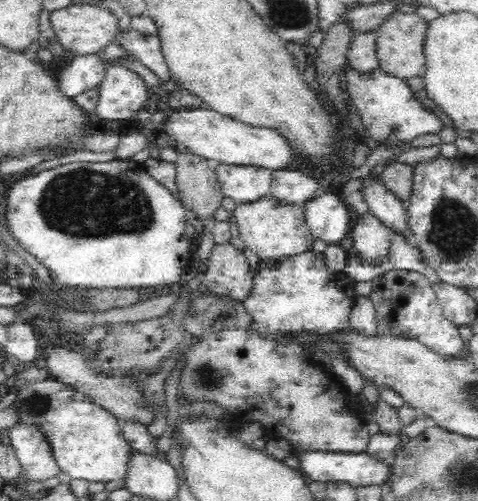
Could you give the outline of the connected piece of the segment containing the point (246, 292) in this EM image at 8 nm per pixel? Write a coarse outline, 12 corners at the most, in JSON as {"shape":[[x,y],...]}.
{"shape":[[215,244],[206,263],[209,293],[249,299],[254,273],[243,252]]}

